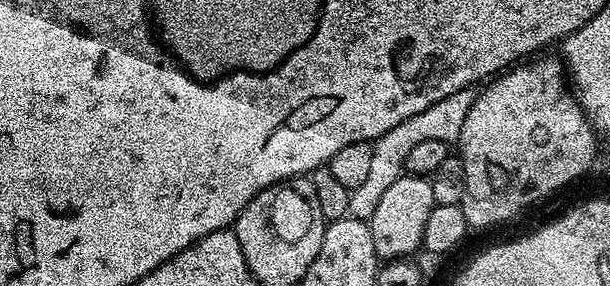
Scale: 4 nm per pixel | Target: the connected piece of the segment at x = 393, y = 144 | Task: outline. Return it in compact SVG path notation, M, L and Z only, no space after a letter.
M473 88L456 91L456 95L448 95L448 99L440 99L440 103L432 103L420 115L412 115L412 119L404 119L392 131L388 131L383 137L373 142L372 164L369 168L368 179L365 179L350 194L349 216L355 217L357 221L369 222L372 211L376 211L376 203L396 183L396 179L403 176L406 156L410 146L416 143L424 143L424 139L440 139L447 143L454 143L458 140L458 130L464 127L464 119L473 105L476 93Z

